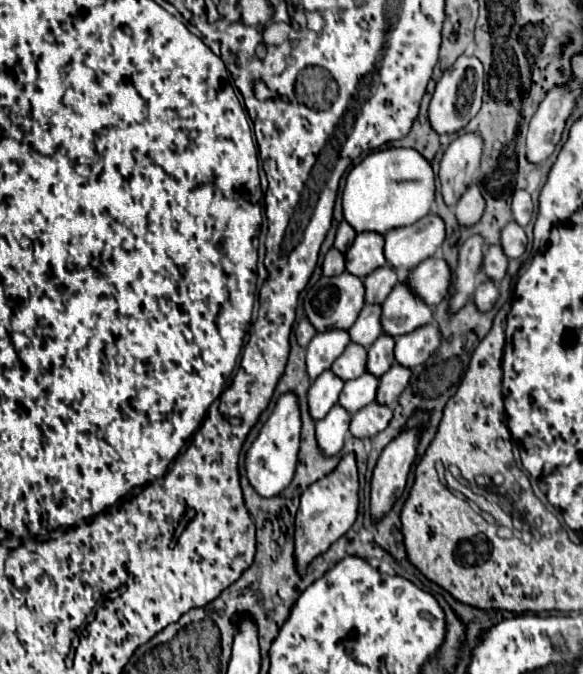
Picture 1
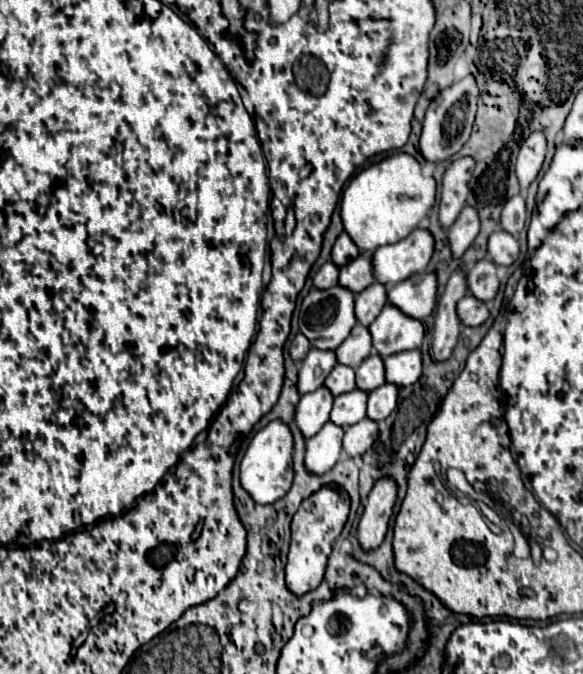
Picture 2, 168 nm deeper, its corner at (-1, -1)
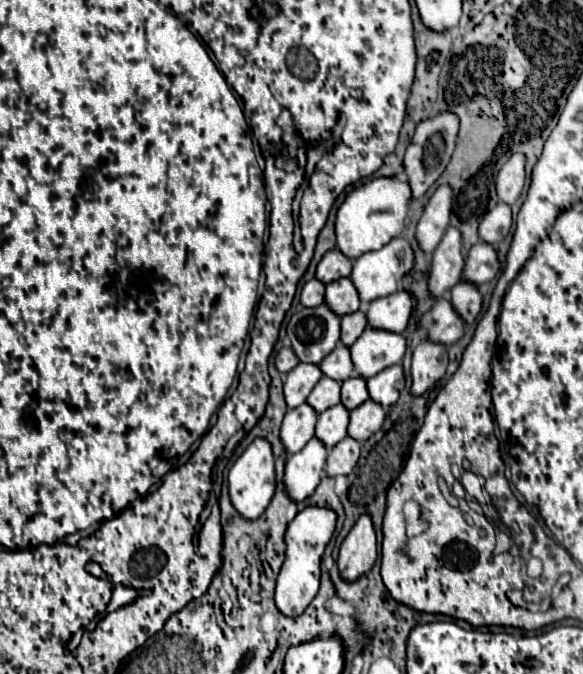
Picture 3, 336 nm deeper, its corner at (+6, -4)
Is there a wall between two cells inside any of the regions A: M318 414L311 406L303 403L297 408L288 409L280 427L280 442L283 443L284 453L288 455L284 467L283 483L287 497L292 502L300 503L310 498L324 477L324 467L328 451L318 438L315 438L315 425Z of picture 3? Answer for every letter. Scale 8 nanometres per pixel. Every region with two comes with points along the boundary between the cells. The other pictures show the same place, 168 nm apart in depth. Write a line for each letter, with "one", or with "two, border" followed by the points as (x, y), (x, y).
A: two, border (314, 437), (297, 452), (288, 455)

